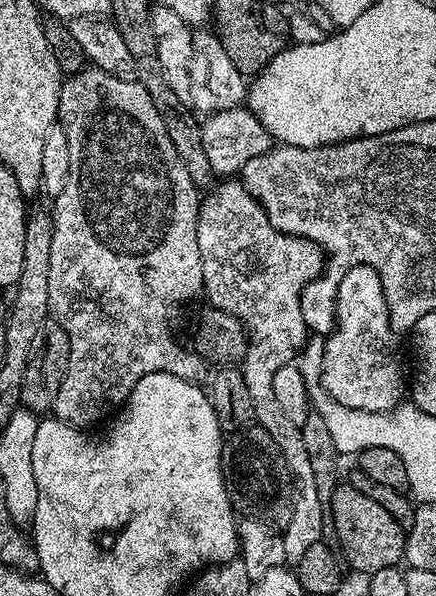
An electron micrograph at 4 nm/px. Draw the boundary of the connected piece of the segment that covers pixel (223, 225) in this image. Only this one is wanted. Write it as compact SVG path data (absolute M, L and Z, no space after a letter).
M238 180L216 184L202 198L197 219L197 247L199 248L199 263L203 267L203 293L210 304L216 309L225 311L236 317L247 331L247 354L241 362L245 387L249 387L249 399L253 399L255 417L266 422L267 429L273 435L273 440L281 451L291 472L291 514L286 525L282 526L281 536L285 543L287 561L297 563L309 547L322 542L321 506L317 499L317 486L313 479L309 455L306 454L305 443L302 441L300 426L289 423L277 407L277 399L273 399L273 375L281 371L281 367L292 364L297 354L309 340L309 330L305 308L299 302L299 296L304 296L307 285L320 276L325 269L325 253L314 241L303 237L292 237L290 233L281 233L271 226L263 206L255 200L244 185Z

